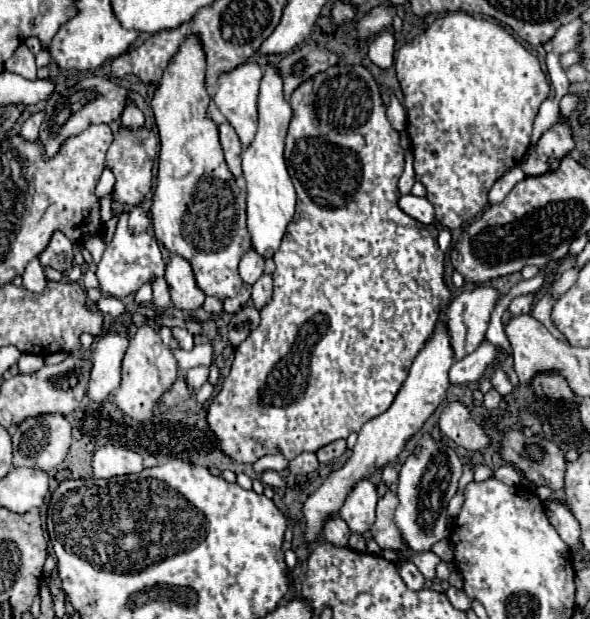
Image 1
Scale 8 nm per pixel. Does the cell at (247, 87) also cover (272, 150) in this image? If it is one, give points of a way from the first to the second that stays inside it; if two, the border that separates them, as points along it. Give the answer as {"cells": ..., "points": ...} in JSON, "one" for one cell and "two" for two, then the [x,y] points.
{"cells":"two","points":[[243,148],[250,145],[257,131],[257,98],[263,77],[263,68]]}

